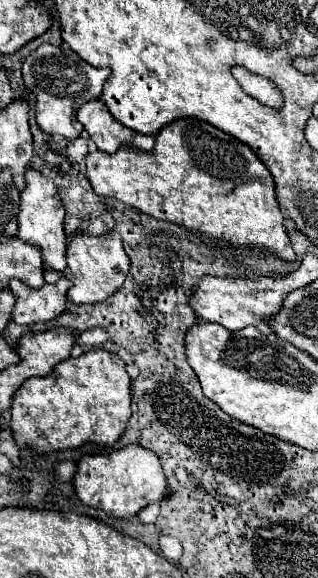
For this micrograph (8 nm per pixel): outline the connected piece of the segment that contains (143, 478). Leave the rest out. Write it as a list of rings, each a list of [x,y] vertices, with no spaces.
[[[135,443],[107,455],[85,455],[85,459],[81,457],[73,485],[77,497],[85,505],[91,505],[115,517],[133,517],[149,503],[163,499],[167,493],[167,481],[159,457]]]

